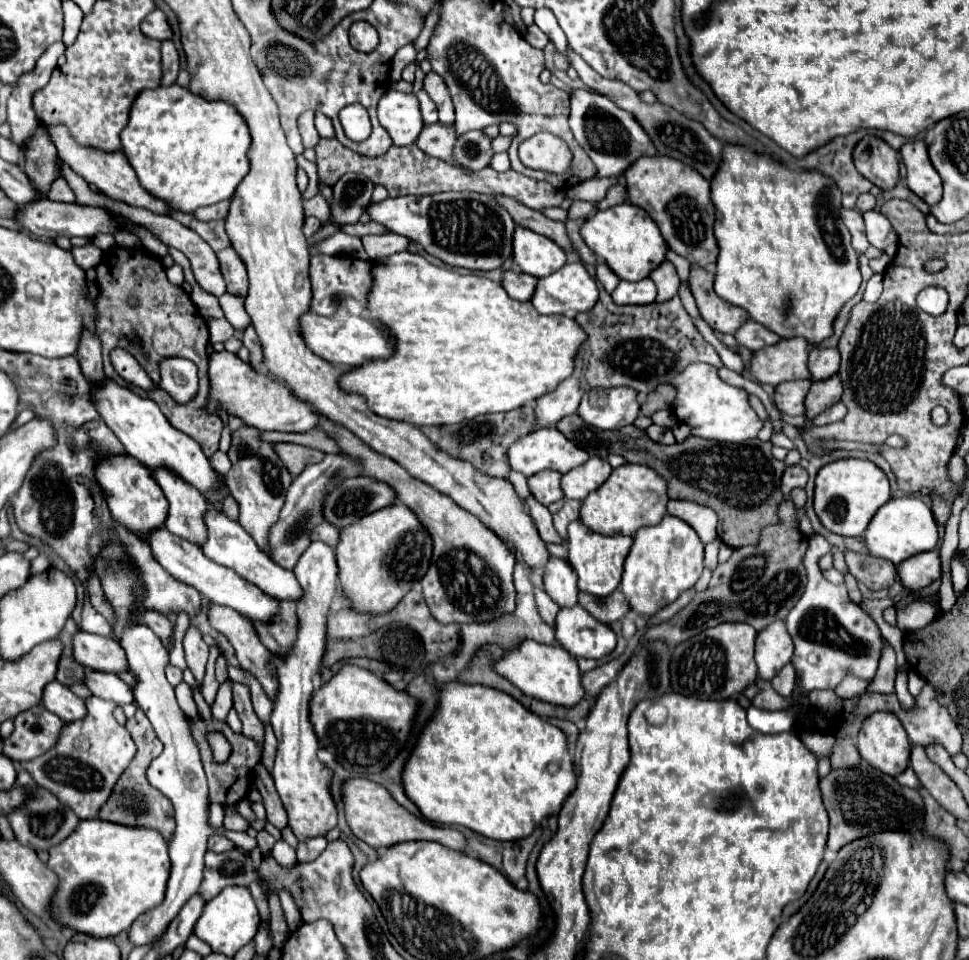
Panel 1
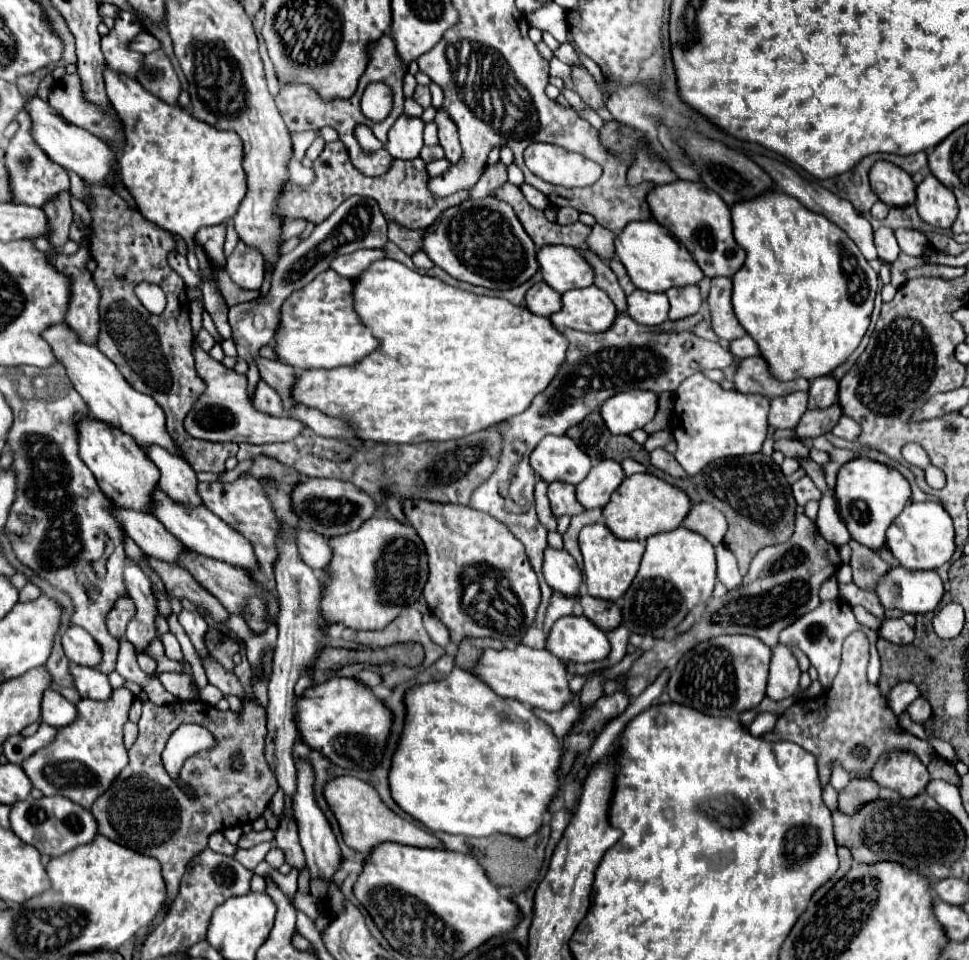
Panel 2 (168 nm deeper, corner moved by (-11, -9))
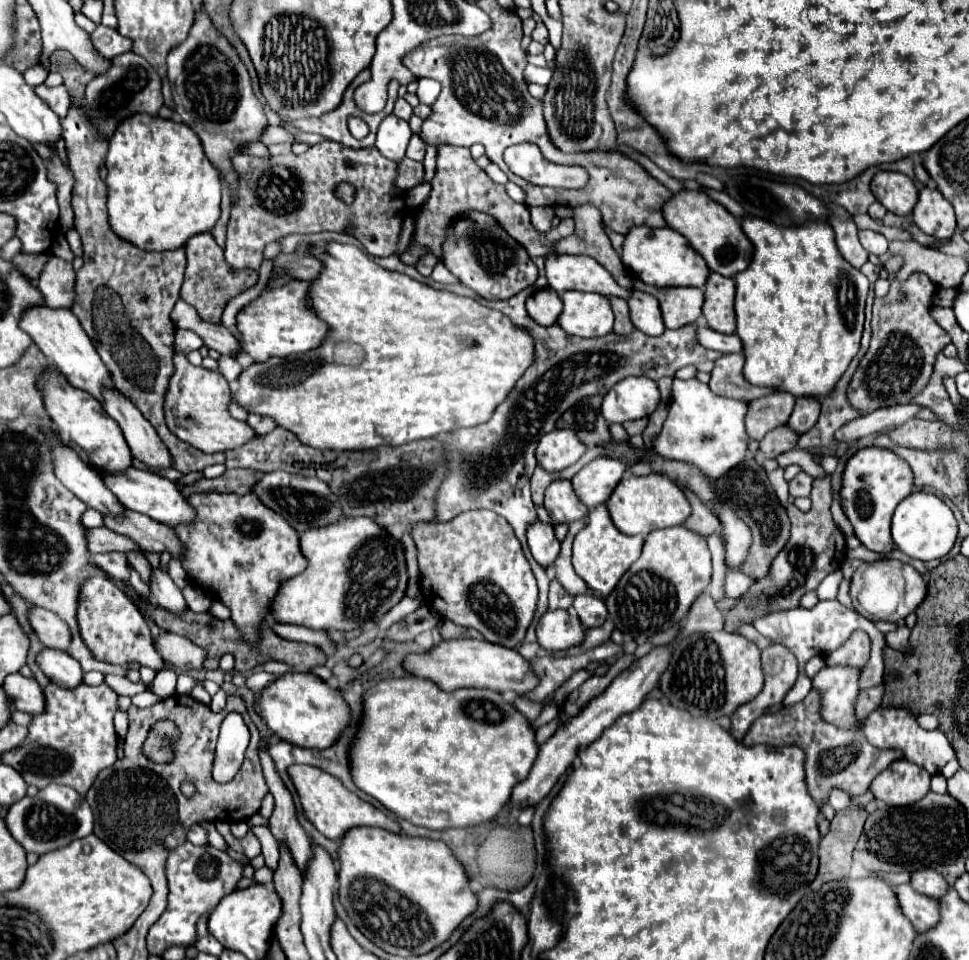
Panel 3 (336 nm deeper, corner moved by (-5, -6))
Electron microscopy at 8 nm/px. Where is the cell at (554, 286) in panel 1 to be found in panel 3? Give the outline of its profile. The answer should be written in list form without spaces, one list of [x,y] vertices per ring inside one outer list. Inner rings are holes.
[[[564,292],[564,310],[558,318],[562,330],[580,338],[598,338],[612,332],[614,312],[608,298],[594,292]]]

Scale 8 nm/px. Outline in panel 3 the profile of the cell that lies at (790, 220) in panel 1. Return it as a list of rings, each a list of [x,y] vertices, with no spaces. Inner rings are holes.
[[[744,218],[742,220],[742,230],[746,232],[746,236],[750,238],[750,242],[754,244],[754,258],[750,262],[750,266],[736,274],[736,334],[742,340],[742,354],[744,354],[744,378],[754,384],[754,386],[768,386],[774,388],[776,392],[790,392],[792,396],[800,398],[800,396],[814,396],[818,400],[830,396],[838,384],[838,380],[842,378],[842,374],[846,372],[846,368],[850,366],[850,362],[854,360],[854,356],[860,350],[860,338],[862,338],[862,324],[864,324],[864,304],[866,304],[866,296],[868,296],[868,278],[856,270],[854,266],[850,266],[838,252],[836,242],[834,242],[834,230],[830,228],[830,224],[826,222],[808,222],[806,226],[794,226],[794,228],[780,228],[772,222],[760,220],[760,218]]]

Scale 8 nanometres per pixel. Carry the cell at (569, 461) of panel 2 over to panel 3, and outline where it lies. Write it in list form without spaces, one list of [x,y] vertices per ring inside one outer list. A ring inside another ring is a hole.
[[[556,428],[542,436],[536,450],[536,458],[538,464],[544,466],[548,472],[558,472],[572,466],[584,454],[584,450],[586,446],[570,428]]]

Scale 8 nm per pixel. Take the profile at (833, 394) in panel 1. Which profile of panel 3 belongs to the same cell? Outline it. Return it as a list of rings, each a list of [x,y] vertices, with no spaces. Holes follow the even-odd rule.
[[[778,426],[776,430],[772,430],[770,434],[766,434],[760,440],[760,456],[762,458],[776,458],[782,452],[788,452],[796,446],[798,436],[788,428],[788,426]]]

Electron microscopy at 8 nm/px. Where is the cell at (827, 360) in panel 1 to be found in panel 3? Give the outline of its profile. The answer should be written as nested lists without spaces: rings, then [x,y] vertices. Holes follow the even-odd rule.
[[[798,398],[786,426],[790,426],[792,432],[802,436],[816,424],[818,414],[820,414],[820,402],[816,398]]]

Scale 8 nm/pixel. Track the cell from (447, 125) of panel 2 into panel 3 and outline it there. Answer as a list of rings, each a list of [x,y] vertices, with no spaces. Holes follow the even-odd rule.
[[[440,146],[438,150],[438,168],[436,168],[436,176],[432,178],[432,190],[426,198],[426,202],[416,210],[414,216],[414,232],[412,232],[412,240],[410,240],[410,248],[406,248],[406,252],[400,254],[400,262],[408,264],[408,266],[416,266],[416,262],[426,254],[434,254],[438,260],[442,260],[442,244],[448,236],[448,228],[450,222],[454,222],[454,218],[462,218],[462,214],[470,214],[470,210],[482,210],[486,214],[490,214],[494,220],[500,222],[500,226],[504,226],[504,230],[516,238],[516,242],[520,242],[526,252],[530,254],[530,258],[536,256],[548,256],[552,252],[552,246],[564,238],[570,236],[574,232],[574,220],[572,218],[564,218],[560,220],[560,224],[556,228],[552,228],[548,234],[540,234],[534,230],[534,226],[530,224],[530,212],[526,206],[514,202],[502,184],[492,182],[486,172],[482,168],[476,166],[476,162],[470,156],[468,148],[458,148],[458,146]]]

